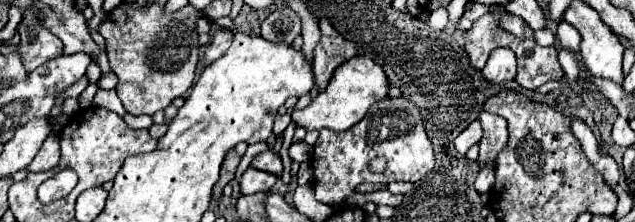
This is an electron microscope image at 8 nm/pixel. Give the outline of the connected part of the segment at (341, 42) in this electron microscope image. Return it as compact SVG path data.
M322 18L318 22L322 38L318 42L318 46L314 48L314 62L312 62L312 70L314 70L314 82L320 90L326 88L332 72L346 62L348 58L356 56L356 46L352 42L348 42L342 34L336 32L336 28Z

